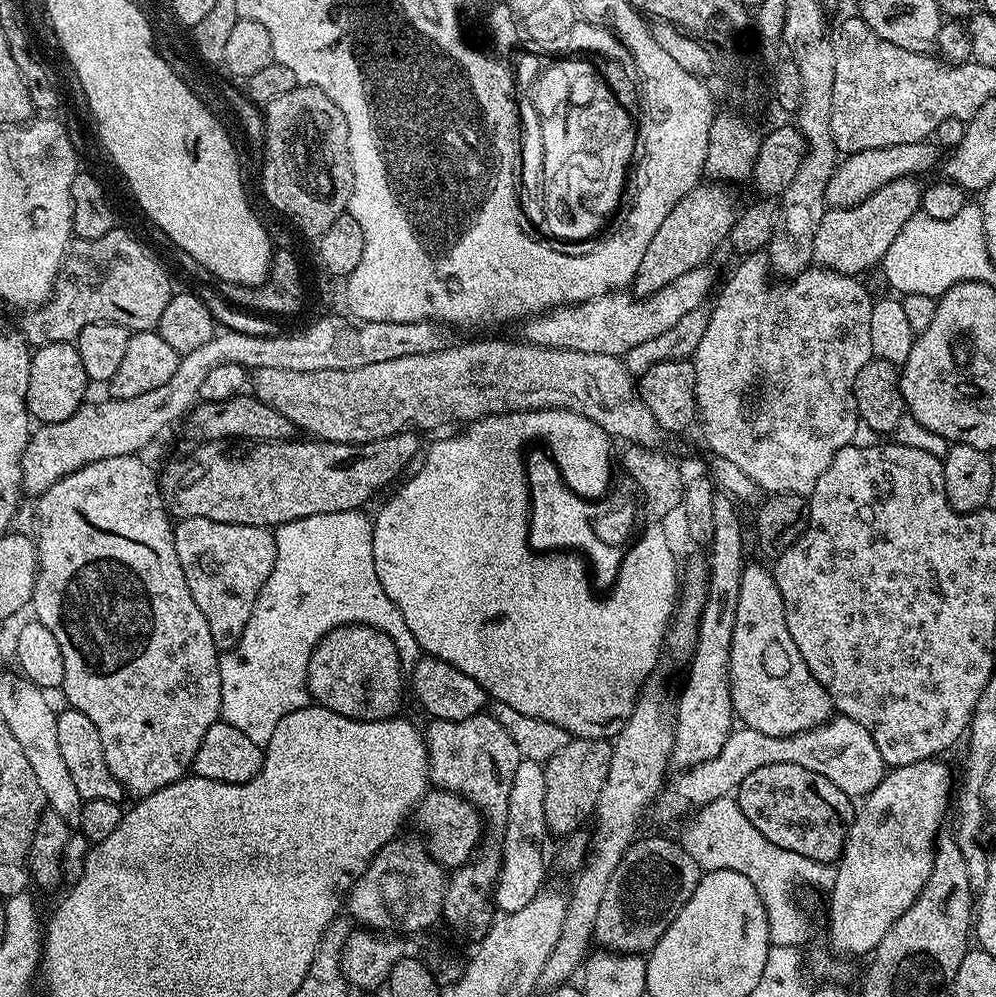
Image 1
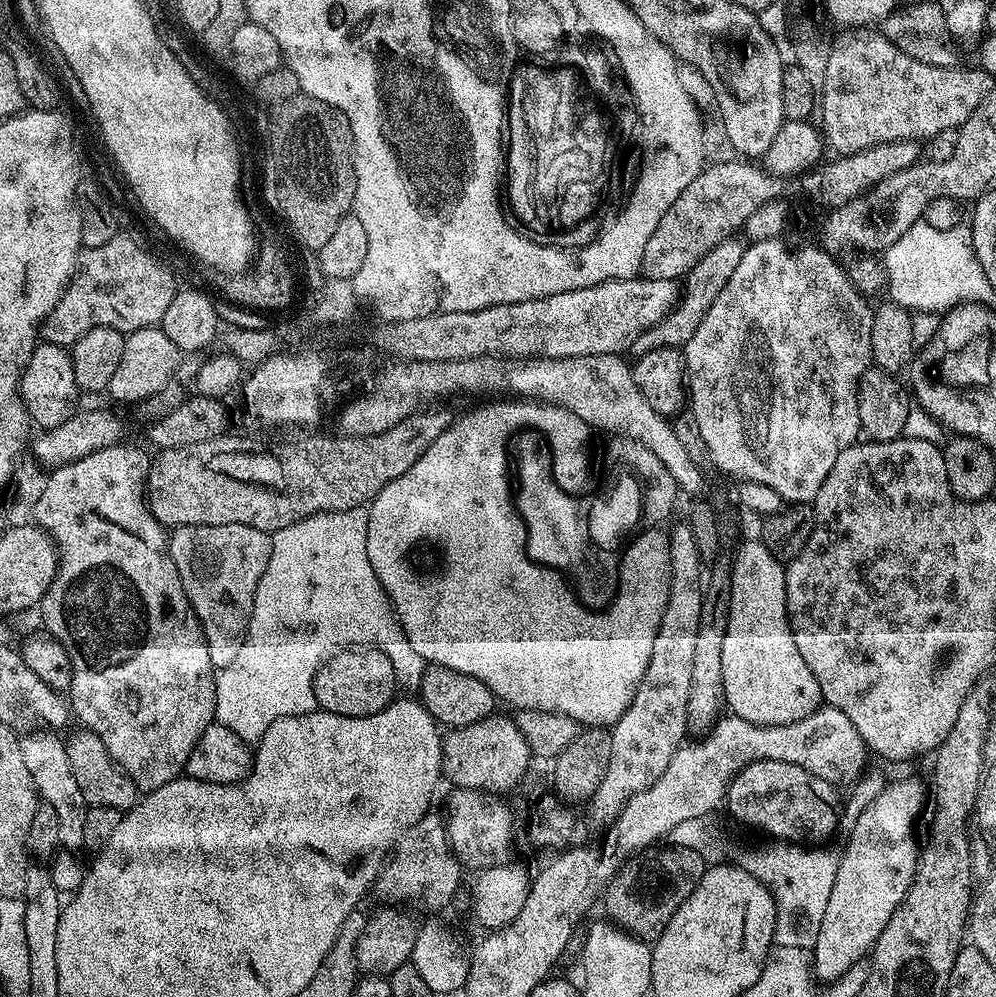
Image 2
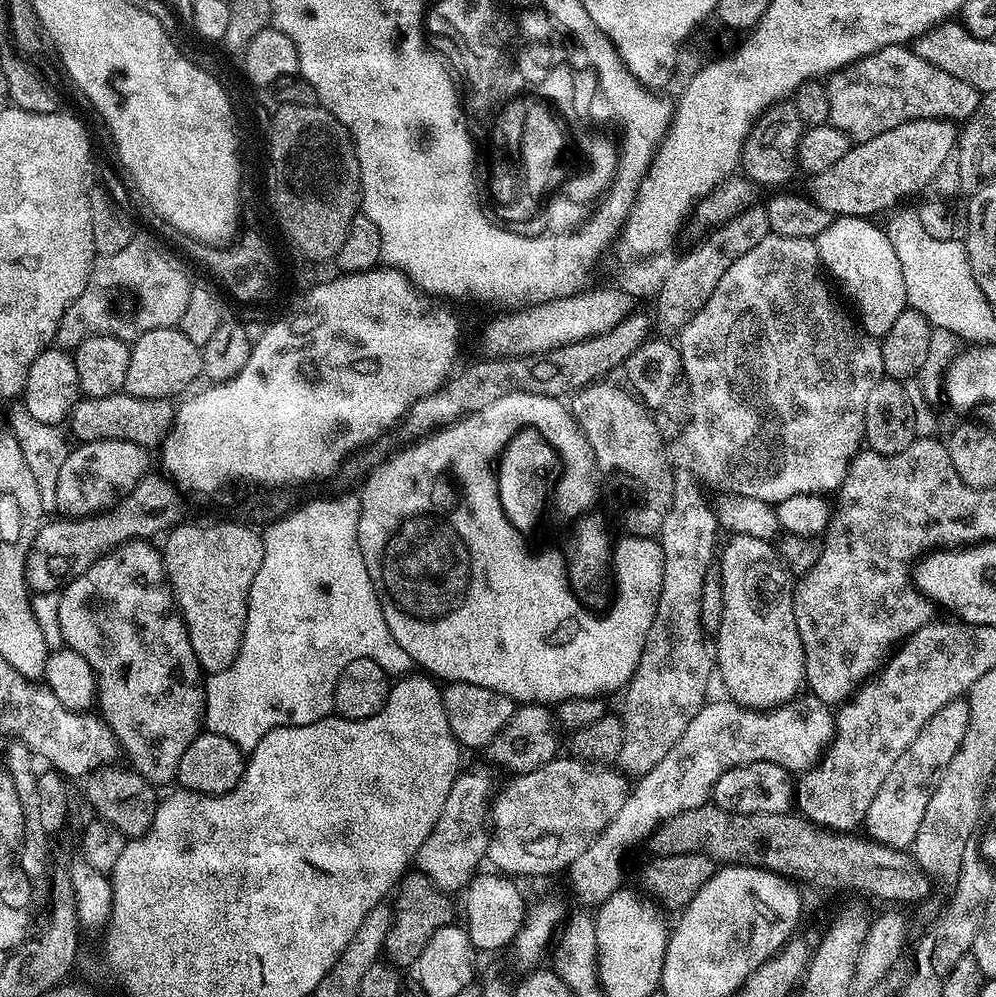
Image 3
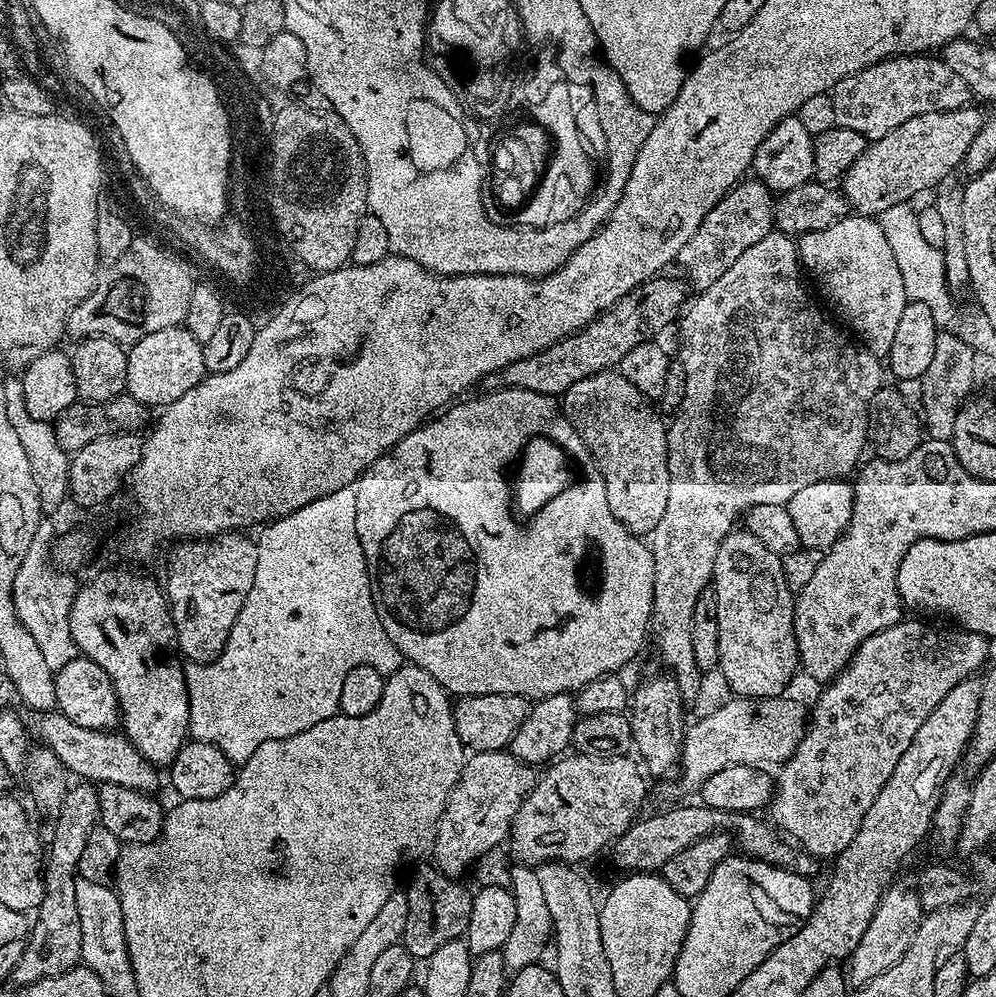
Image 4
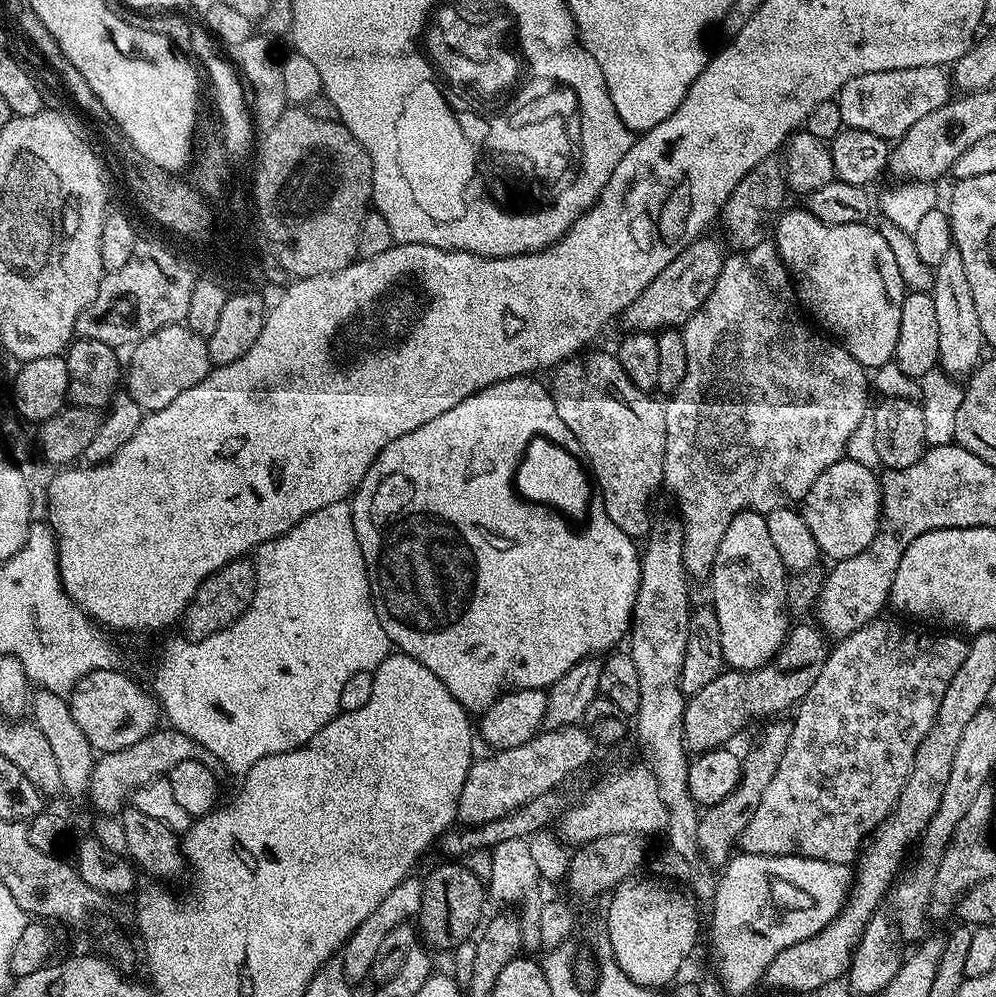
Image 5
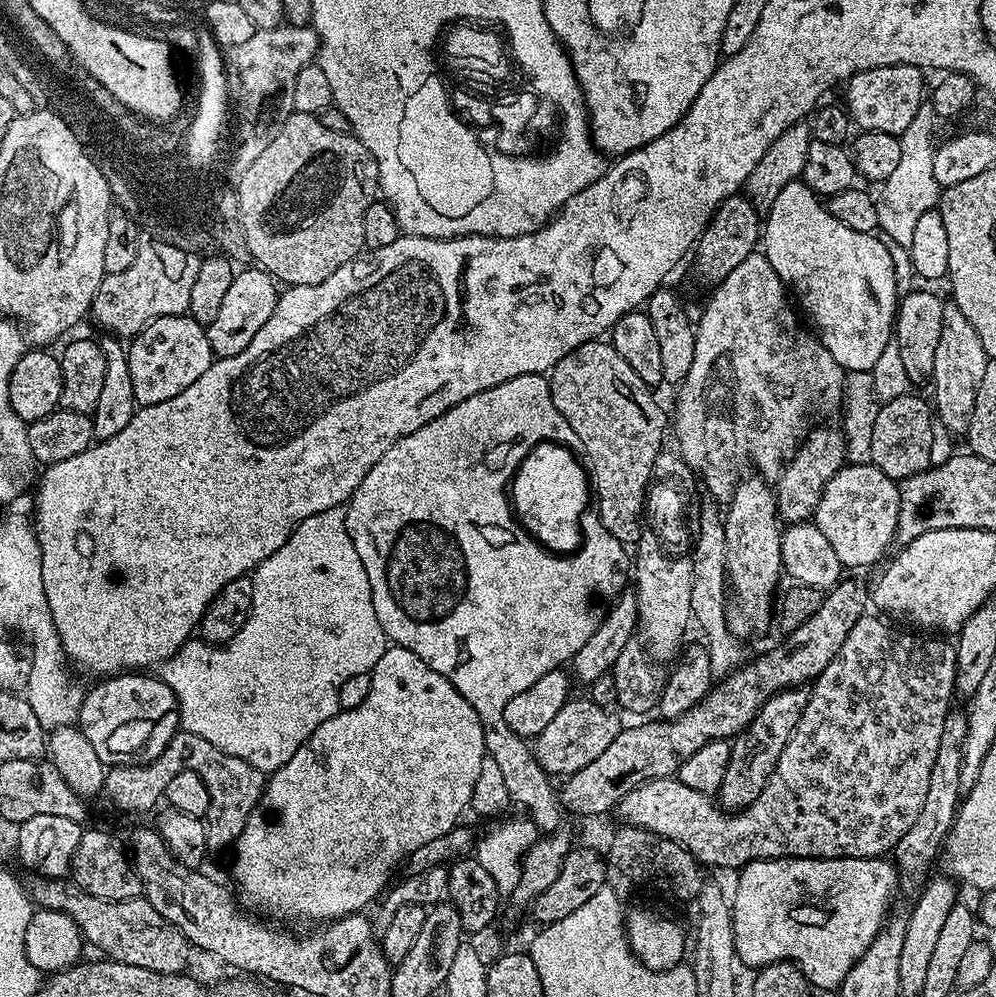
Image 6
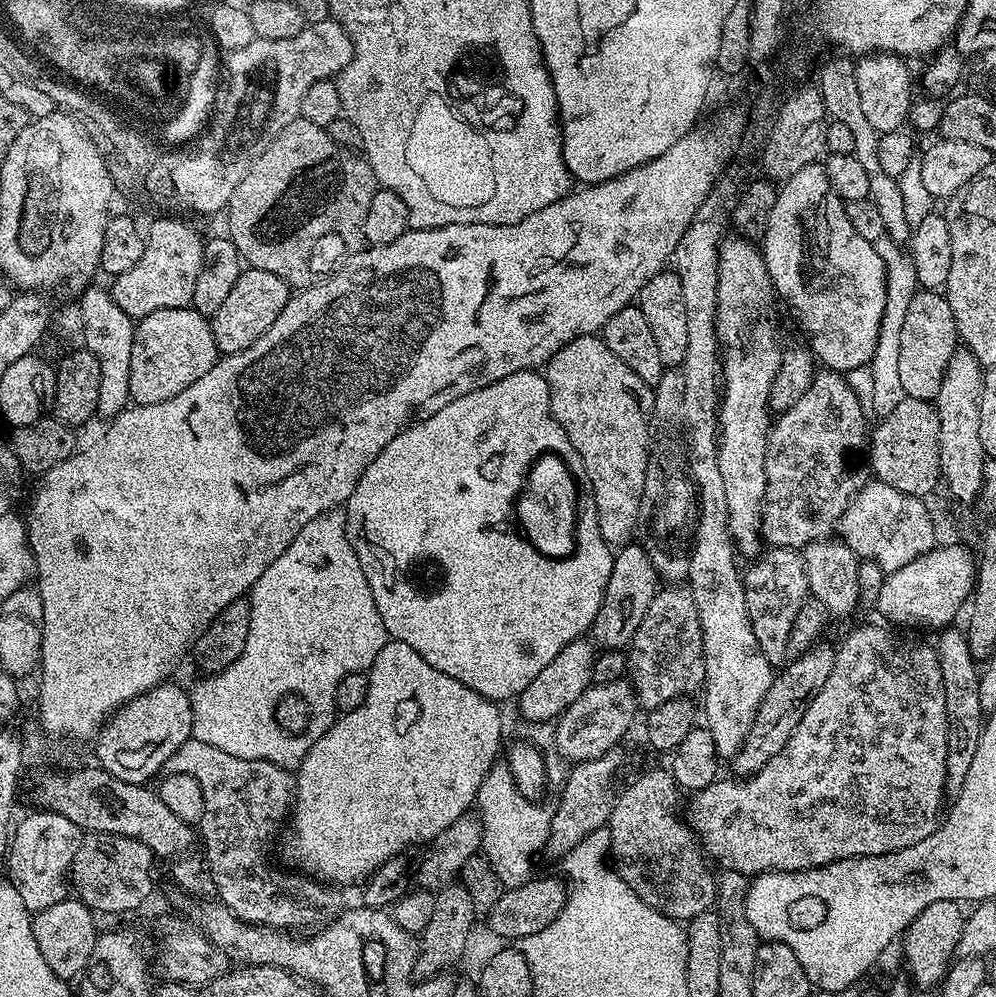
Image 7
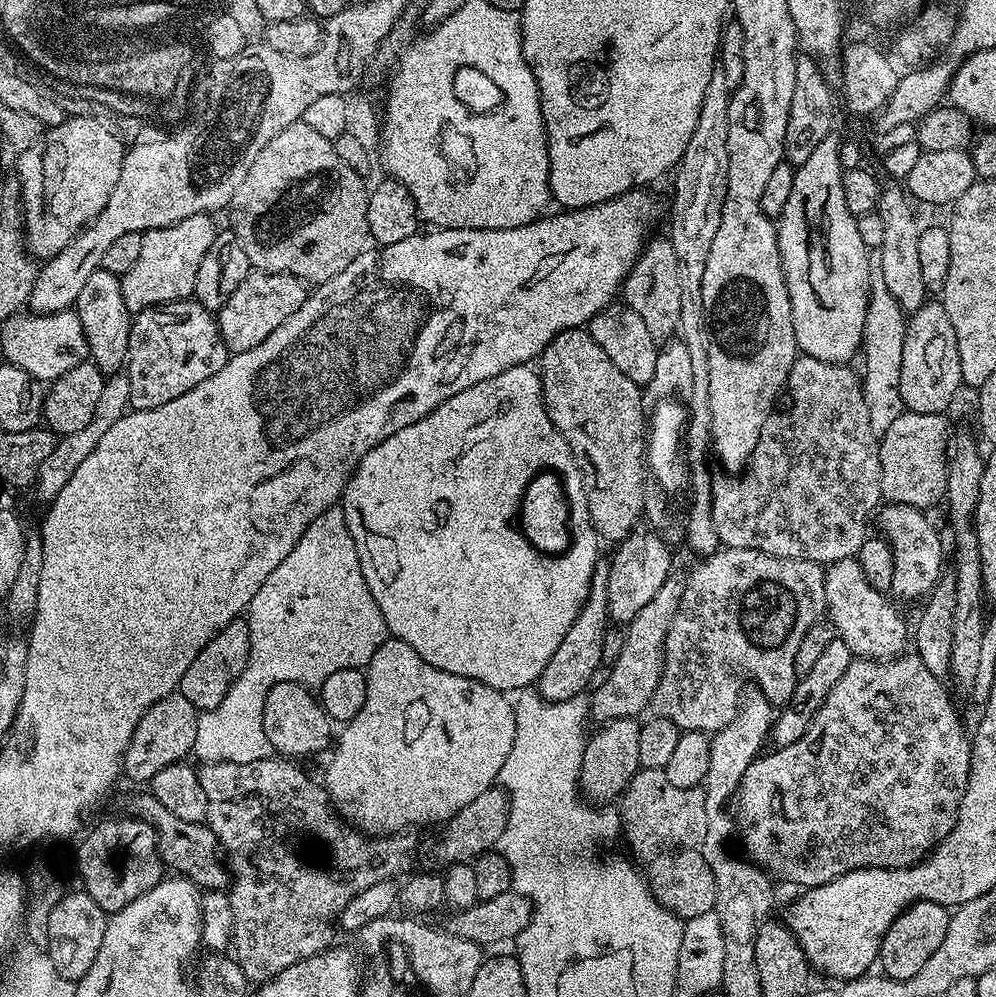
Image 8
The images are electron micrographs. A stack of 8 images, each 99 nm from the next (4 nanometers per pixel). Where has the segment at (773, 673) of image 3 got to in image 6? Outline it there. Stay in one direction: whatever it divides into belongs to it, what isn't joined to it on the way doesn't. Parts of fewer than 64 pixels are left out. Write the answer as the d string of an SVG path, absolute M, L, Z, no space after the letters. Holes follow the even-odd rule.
M745 475L737 484L722 516L726 534L726 570L730 589L728 628L737 638L756 636L759 632L767 630L771 620L773 623L774 601L777 599L776 583L779 582L780 576L782 577L780 563L782 524L776 511L776 494L773 485L763 476L751 475Z

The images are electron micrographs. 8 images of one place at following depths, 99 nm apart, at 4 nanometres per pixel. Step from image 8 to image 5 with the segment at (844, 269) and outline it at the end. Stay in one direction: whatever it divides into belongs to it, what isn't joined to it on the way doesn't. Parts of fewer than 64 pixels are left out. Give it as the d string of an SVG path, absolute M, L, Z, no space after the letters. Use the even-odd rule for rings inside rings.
M803 207L788 211L781 211L774 225L774 243L788 268L799 303L808 307L866 370L893 363L906 289L884 235L879 230L864 232L864 224L830 226L818 222Z

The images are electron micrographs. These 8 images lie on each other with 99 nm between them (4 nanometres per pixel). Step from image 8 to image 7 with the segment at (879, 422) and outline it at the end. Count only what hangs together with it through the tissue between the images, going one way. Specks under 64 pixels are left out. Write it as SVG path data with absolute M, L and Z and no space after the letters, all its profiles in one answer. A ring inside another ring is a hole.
M887 234L875 240L878 258L882 258L886 270L886 310L882 314L882 326L878 330L878 346L874 346L871 368L874 376L874 398L871 411L877 417L891 414L898 402L904 400L902 381L898 375L898 350L902 339L902 321L910 306L910 298L918 290L911 255L902 247L901 241L891 240Z

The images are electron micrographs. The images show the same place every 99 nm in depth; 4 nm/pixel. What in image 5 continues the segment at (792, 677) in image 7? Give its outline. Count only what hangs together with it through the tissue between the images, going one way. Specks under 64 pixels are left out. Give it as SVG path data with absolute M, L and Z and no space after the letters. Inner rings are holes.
M776 718L769 724L772 725L765 730L760 744L754 745L748 753L743 753L738 786L734 786L734 790L730 790L730 794L726 794L722 802L707 805L697 822L697 842L700 852L713 866L723 866L728 863L737 847L742 830L750 826L750 818L754 818L754 810L758 810L758 802L762 802L762 794L766 791L766 786L770 786L770 778L778 774L778 762L782 762L786 742L790 742L792 720Z

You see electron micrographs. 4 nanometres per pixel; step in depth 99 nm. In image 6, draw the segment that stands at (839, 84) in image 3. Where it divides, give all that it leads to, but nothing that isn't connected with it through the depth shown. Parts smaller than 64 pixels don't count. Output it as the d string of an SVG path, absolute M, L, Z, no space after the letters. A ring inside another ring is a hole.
M895 64L882 66L878 70L862 70L846 82L848 104L846 111L855 127L865 132L881 132L899 136L906 126L913 121L914 114L926 101L924 90L925 73L914 66Z

